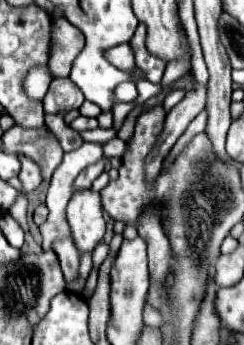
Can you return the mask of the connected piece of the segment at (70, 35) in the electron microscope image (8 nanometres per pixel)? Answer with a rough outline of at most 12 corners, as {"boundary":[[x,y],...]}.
{"boundary":[[64,18],[52,20],[48,68],[68,78],[84,50],[84,34]]}

